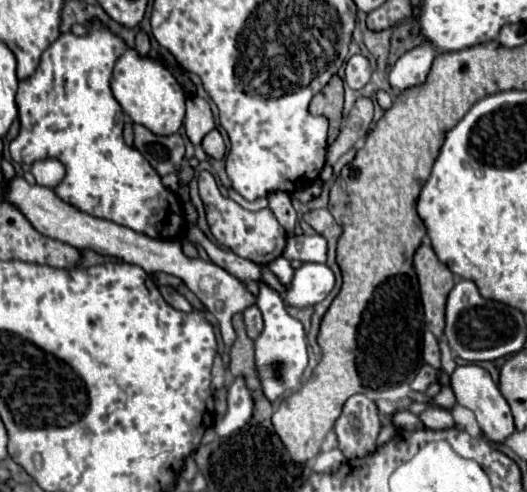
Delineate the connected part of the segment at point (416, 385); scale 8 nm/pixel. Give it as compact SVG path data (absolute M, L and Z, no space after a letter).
M424 364L410 386L412 386L412 390L416 390L416 392L426 392L426 388L428 388L434 380L436 380L436 370L434 370L430 364Z

